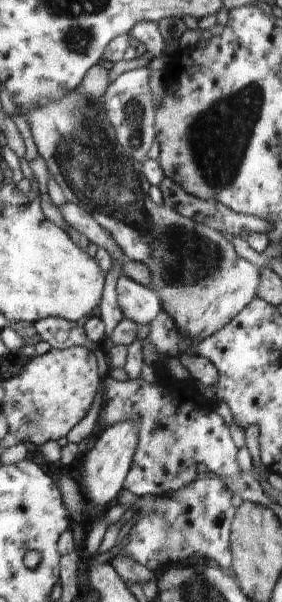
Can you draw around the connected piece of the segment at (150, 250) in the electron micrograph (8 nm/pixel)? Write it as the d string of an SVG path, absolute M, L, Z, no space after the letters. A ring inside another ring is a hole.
M76 89L75 91L69 92L59 101L50 101L45 105L31 108L24 115L24 119L29 123L29 128L31 129L35 145L37 145L39 155L48 163L50 176L55 178L55 181L57 181L57 184L65 193L67 201L81 206L88 214L91 214L93 219L113 236L114 242L117 242L117 245L122 249L122 252L129 260L141 262L149 268L149 271L152 273L152 290L161 300L162 310L168 316L172 317L175 328L177 328L185 341L201 341L212 336L215 332L222 330L233 318L236 318L241 313L241 310L243 310L249 302L252 302L256 298L257 288L260 282L258 266L240 258L236 254L233 244L229 242L221 232L212 230L202 223L194 222L192 219L187 219L177 212L174 212L171 208L165 207L164 204L155 204L153 200L149 199L149 196L147 196L149 184L147 184L141 176L143 164L133 161L132 157L128 156L127 152L118 144L115 130L108 120L105 104L101 102L101 100L94 103L87 95L82 93L79 89Z

